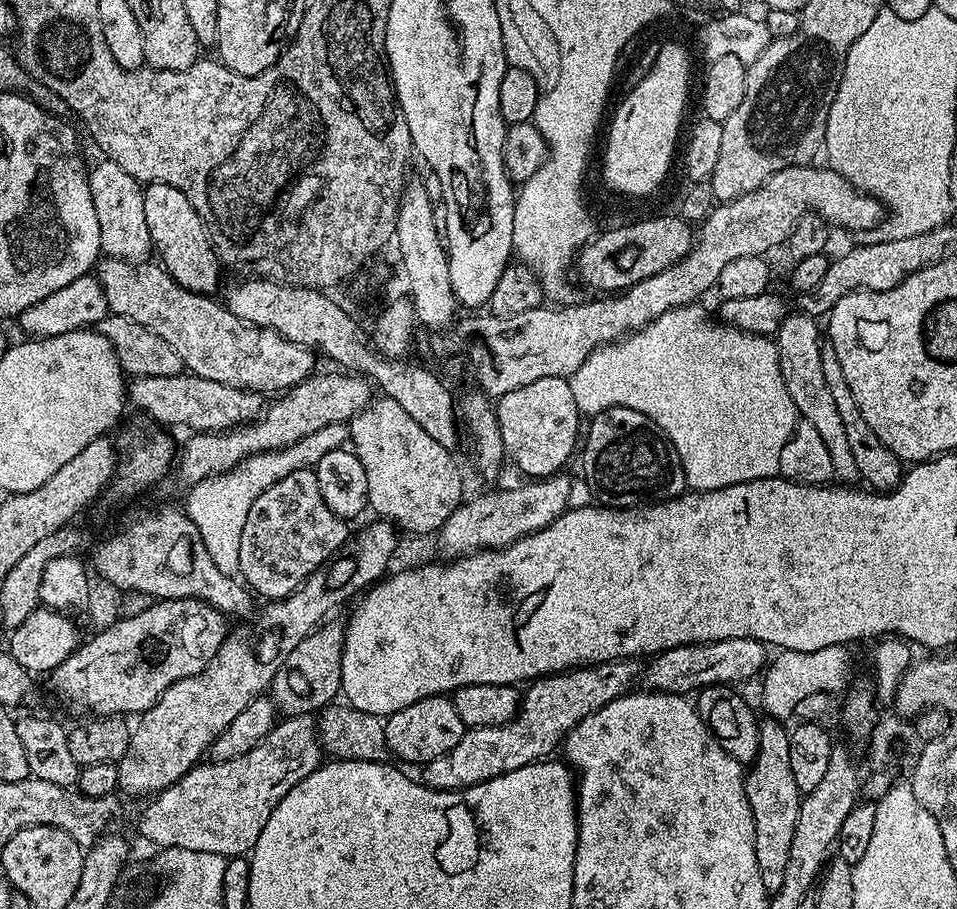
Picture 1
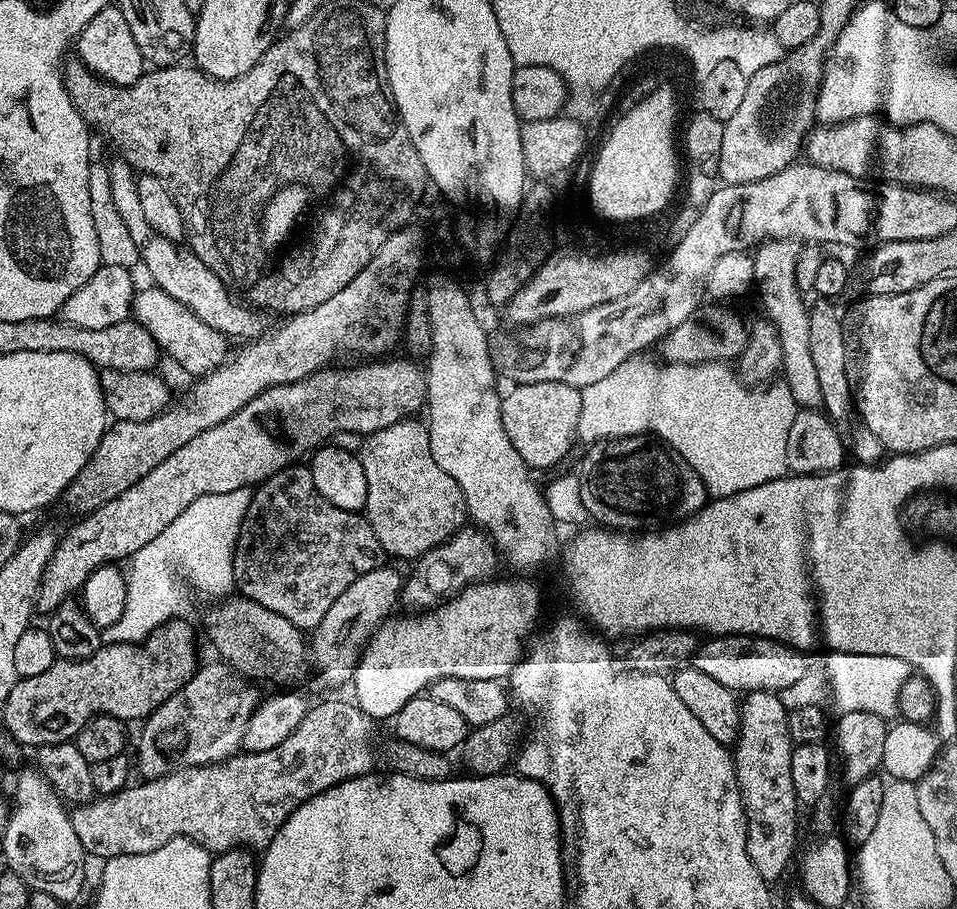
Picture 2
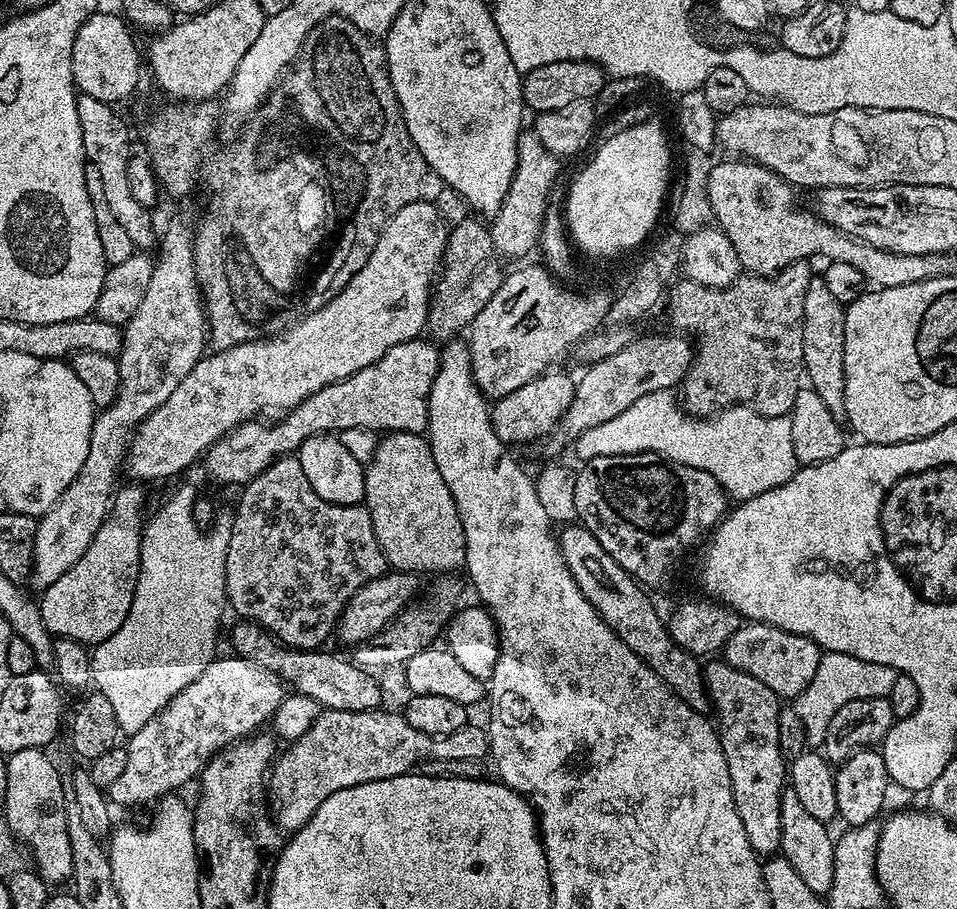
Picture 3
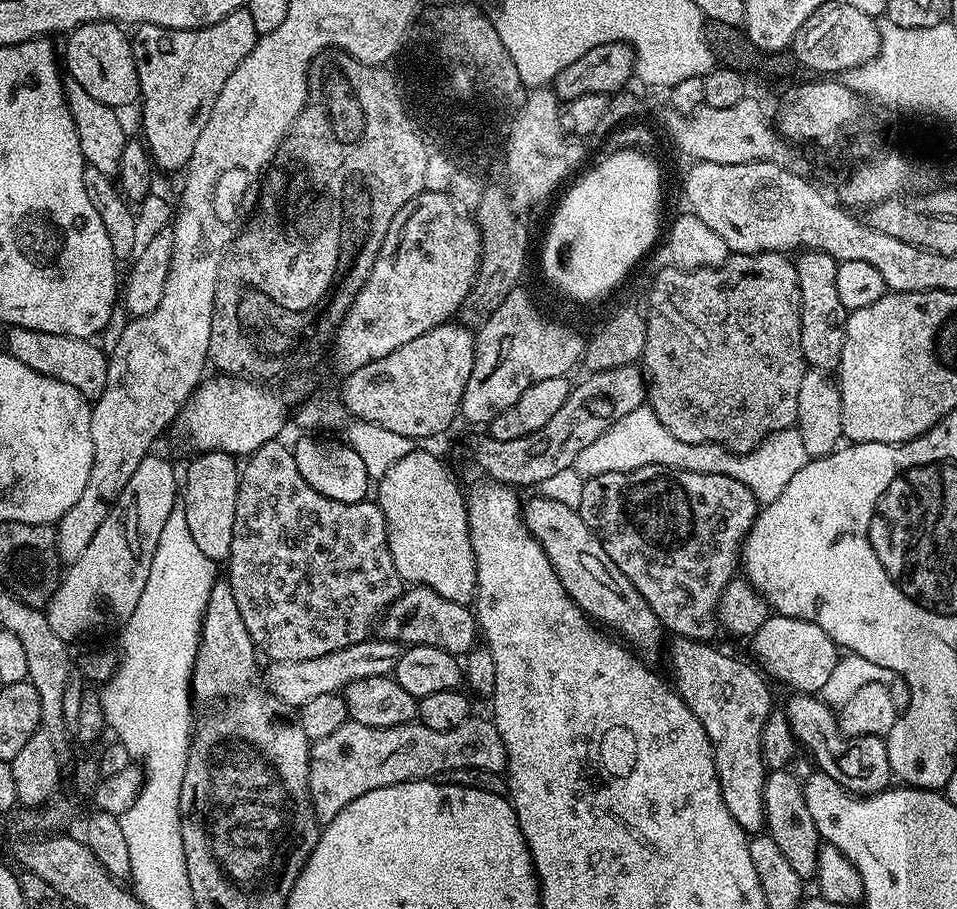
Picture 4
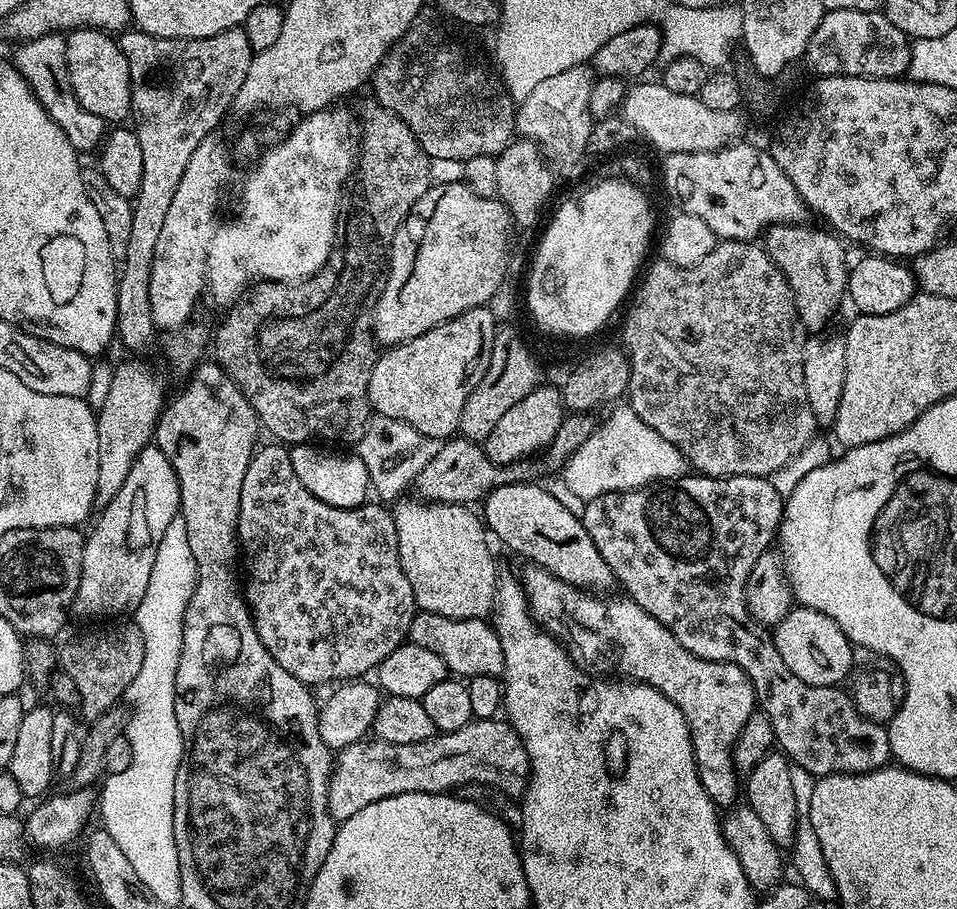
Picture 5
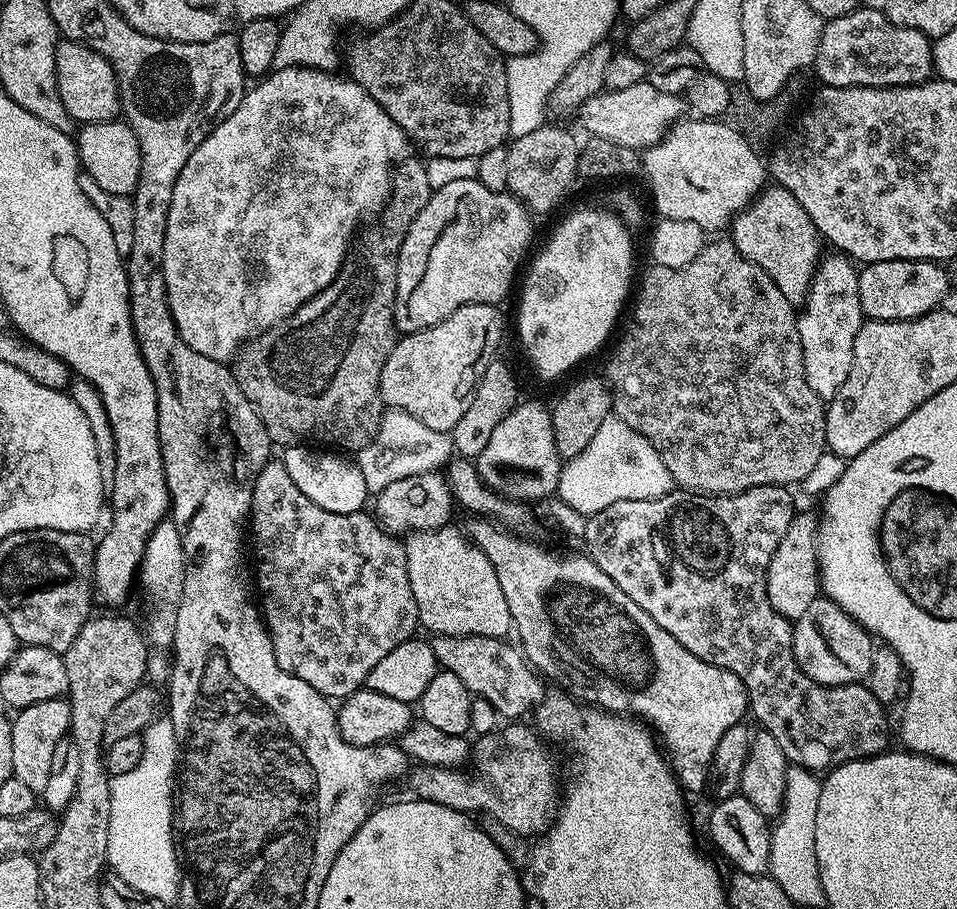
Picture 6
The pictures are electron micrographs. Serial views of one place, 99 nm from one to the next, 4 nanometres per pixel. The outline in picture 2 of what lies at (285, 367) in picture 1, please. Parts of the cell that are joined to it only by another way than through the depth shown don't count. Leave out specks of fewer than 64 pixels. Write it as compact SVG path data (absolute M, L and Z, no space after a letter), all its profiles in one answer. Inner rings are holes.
M155 286L141 287L132 298L132 316L154 338L165 357L176 360L180 368L185 368L192 378L205 376L210 370L223 364L230 355L229 337L223 336L198 318L182 302L178 302Z

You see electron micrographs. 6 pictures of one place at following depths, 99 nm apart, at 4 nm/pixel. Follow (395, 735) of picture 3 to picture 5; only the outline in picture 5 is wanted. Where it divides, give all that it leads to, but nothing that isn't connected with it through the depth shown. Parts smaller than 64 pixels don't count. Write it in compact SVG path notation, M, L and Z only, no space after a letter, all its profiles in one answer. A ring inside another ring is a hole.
M473 718L466 726L462 726L462 730L442 732L426 742L387 744L375 738L365 738L335 753L332 780L328 783L328 813L332 815L333 820L339 822L350 818L350 814L358 814L358 810L370 806L370 802L378 802L382 798L411 792L451 793L453 790L460 790L463 784L489 784L505 797L520 798L528 787L529 775L528 755L524 743L504 718Z

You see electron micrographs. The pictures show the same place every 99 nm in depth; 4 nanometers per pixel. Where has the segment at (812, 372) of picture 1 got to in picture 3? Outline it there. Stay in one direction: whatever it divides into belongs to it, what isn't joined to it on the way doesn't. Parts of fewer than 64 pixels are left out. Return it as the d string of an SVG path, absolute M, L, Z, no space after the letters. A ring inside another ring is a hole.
M713 163L708 180L708 198L715 223L720 231L726 234L726 238L734 242L734 250L738 250L740 267L745 273L756 278L771 278L799 260L808 260L813 258L812 256L828 258L835 253L832 252L836 248L835 240L841 239L841 232L817 216L815 211L808 209L807 212L806 209L799 208L796 205L797 193L793 185L783 180L777 172L763 168L760 164L736 163L740 164Z

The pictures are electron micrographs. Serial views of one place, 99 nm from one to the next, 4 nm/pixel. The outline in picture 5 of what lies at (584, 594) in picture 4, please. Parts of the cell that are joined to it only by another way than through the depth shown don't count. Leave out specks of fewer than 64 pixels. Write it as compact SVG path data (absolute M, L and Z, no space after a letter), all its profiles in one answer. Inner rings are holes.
M540 482L503 484L484 497L482 507L487 531L495 539L497 536L510 551L525 556L535 567L591 592L606 592L615 587L615 576L606 560L598 554L583 519L562 506L555 491L547 492Z

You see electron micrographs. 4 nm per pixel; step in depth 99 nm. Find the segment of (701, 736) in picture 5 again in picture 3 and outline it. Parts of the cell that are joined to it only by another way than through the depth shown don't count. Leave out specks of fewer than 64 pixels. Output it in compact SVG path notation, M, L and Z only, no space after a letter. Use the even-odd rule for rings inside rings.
M712 658L703 665L704 684L711 700L711 711L716 711L714 723L720 733L722 754L726 754L726 767L730 770L730 786L734 794L734 806L738 810L738 818L742 818L742 827L746 830L746 838L750 838L750 846L756 855L767 858L780 852L782 842L782 794L786 790L786 761L778 746L778 718L782 707L781 697L766 686L766 682L758 682L758 678L750 678L750 674L742 674L742 670L734 670L722 658Z

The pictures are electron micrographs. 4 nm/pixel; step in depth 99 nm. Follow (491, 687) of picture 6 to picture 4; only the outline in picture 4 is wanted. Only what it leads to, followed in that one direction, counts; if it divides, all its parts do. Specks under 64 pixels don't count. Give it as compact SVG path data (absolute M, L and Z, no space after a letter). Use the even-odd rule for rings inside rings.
M409 587L401 591L392 607L378 621L378 636L382 640L394 640L404 646L425 644L438 650L446 650L457 658L472 651L478 644L478 625L475 611L468 604L459 604L442 598L429 588Z

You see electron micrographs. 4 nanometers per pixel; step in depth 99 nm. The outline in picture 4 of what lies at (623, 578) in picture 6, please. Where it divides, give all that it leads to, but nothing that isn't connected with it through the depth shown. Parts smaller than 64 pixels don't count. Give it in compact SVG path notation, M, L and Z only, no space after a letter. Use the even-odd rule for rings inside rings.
M642 466L629 472L611 472L610 474L598 474L587 477L582 486L582 502L579 513L583 522L594 532L605 547L606 553L614 565L630 578L639 594L642 594L646 602L654 610L663 627L673 637L685 636L691 640L702 640L705 642L713 639L712 635L718 632L718 621L716 619L716 607L726 590L726 586L737 575L738 565L742 560L742 545L747 538L749 530L754 526L758 515L758 501L756 495L750 490L750 486L742 486L738 478L730 478L726 474L698 474L690 470L678 470L670 466ZM812 694L789 695L786 711L790 730L797 745L812 755L812 760L819 771L830 774L838 786L857 796L872 796L883 792L893 779L888 753L888 741L883 736L843 736L836 721L833 705L825 704L823 699Z

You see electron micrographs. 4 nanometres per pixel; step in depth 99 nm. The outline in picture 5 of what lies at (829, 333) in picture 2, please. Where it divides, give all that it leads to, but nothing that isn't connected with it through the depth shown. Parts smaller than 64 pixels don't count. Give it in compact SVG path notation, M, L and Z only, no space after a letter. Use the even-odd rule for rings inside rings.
M808 222L776 224L773 228L769 228L762 237L764 251L768 253L768 257L776 263L778 270L782 270L782 274L788 279L788 285L794 294L794 306L798 310L798 318L804 324L805 329L812 334L823 333L827 329L824 327L831 322L832 315L839 310L840 303L845 303L850 267L850 259L848 260L847 254L844 253L845 241L827 227L819 227L811 228Z

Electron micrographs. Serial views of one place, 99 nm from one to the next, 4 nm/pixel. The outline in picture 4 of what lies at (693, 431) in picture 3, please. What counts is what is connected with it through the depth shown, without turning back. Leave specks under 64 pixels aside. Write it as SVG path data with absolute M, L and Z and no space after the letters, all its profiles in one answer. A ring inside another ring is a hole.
M645 406L626 414L626 418L618 418L618 422L614 422L614 426L610 426L606 434L598 438L598 442L586 446L586 450L578 454L574 467L584 478L611 472L629 472L651 464L698 474L726 474L730 478L738 478L742 486L750 486L757 501L765 505L774 502L774 498L778 498L778 494L790 486L790 478L794 478L794 474L798 474L798 470L802 470L809 459L806 446L802 446L802 434L795 427L778 430L767 436L753 452L741 454L731 452L723 444L682 442L674 438L674 434L670 434L662 422L658 422L658 414L654 414L652 408Z

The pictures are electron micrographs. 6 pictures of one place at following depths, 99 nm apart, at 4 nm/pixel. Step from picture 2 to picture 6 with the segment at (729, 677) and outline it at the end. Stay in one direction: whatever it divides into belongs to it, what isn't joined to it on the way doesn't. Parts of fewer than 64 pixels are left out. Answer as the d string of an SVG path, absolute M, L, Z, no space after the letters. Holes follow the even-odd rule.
M827 598L810 602L810 610L792 625L792 645L798 666L815 682L839 686L863 681L872 665L873 637L850 614Z

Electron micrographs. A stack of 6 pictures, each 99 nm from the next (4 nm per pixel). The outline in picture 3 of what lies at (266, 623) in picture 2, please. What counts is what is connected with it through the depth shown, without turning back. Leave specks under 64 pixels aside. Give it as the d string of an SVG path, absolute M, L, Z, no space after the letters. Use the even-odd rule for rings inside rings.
M240 622L232 632L232 644L235 655L252 660L263 668L275 672L295 691L306 694L319 702L321 709L350 710L351 712L375 712L381 707L380 699L384 692L367 668L360 668L351 659L331 656L325 650L305 650L290 648L283 642L277 642L265 629L251 622Z

